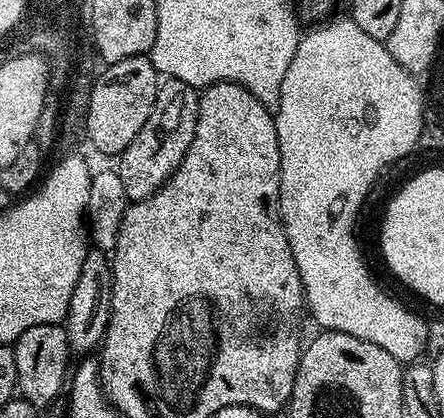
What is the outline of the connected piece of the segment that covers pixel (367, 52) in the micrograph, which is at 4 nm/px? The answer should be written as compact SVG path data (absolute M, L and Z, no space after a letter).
M342 16L342 18L334 18L331 17L329 20L331 22L326 22L323 26L318 26L315 30L308 29L301 35L299 40L298 47L296 48L296 52L294 57L292 57L292 64L288 67L288 72L284 75L283 83L280 84L280 94L279 94L279 102L278 107L276 109L276 113L274 114L274 123L276 124L276 136L278 137L278 143L280 144L280 196L278 197L278 208L282 216L282 227L286 230L286 235L288 236L288 244L292 248L292 256L296 260L296 268L300 272L300 280L302 281L302 293L304 295L304 306L308 311L310 309L310 314L315 318L316 321L319 322L319 327L322 330L335 330L336 332L348 332L348 336L356 336L356 340L368 340L368 344L376 344L379 348L384 348L384 352L390 353L391 356L396 356L396 360L403 364L409 364L412 362L417 362L419 359L423 357L427 353L426 341L428 340L428 332L426 331L426 327L428 325L427 319L422 319L420 315L413 314L412 311L409 310L408 307L405 306L402 302L397 302L396 299L393 298L390 294L385 294L384 291L381 290L380 287L374 283L374 278L370 275L370 270L366 267L366 262L362 259L362 250L358 247L358 238L354 235L354 221L358 218L358 213L361 212L362 208L364 209L364 203L366 201L366 197L368 196L368 188L370 185L376 182L376 180L380 179L379 177L382 174L382 169L385 168L389 162L394 162L398 158L398 154L402 156L410 156L413 155L413 151L410 148L412 135L418 134L418 105L424 101L424 94L422 94L422 90L418 87L419 79L415 77L415 75L409 74L408 71L404 69L400 64L396 64L396 60L392 55L388 52L388 48L386 47L385 42L377 42L376 40L372 40L372 36L368 36L368 32L364 32L364 28L360 28L360 24L356 24L353 22L349 16Z

